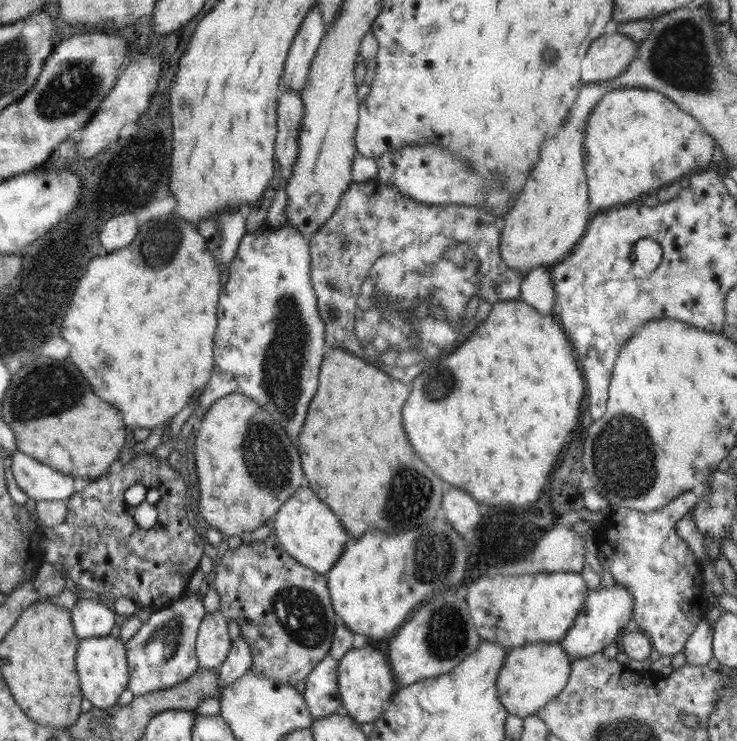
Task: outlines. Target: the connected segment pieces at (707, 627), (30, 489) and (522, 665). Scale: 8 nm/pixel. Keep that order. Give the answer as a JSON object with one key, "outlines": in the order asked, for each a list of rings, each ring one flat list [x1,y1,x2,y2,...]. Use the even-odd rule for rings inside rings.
{"outlines":[[[708,618,701,619,685,645,686,665,706,666,713,658,714,624]],[[17,450,10,459,16,484,35,502,66,501,79,487,78,480,73,476,62,474,29,454]],[[533,643,528,646,509,650,503,668,498,672,498,697,506,707,508,714,515,714,523,719,539,714,541,708,550,703,552,698,564,690,572,670,571,657,563,650,562,644]]]}

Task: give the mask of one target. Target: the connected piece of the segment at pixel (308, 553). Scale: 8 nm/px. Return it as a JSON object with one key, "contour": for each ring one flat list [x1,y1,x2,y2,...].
{"contour":[[302,484,294,495,284,501,275,518,274,534,286,552,298,563,322,574,334,566,350,539,340,519,310,490,308,484]]}

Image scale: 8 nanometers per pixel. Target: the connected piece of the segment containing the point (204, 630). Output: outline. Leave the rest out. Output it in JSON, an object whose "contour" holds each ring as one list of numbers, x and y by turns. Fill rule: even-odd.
{"contour":[[222,611,206,613,197,633,196,653,200,669,214,670,226,660,232,647,228,622]]}

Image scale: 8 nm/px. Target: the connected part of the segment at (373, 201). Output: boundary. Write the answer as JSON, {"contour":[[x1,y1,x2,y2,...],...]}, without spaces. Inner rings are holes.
{"contour":[[370,180,368,182,353,182,342,194,338,207,330,216,326,223,322,224,314,235,308,238,310,243,310,276,312,278,312,287,318,297,318,311,320,311,322,322,326,327,326,344,328,348,340,347,346,349,354,355,358,355,367,363,372,363,378,369,386,371,391,377,408,384,412,382,418,374,426,371,427,368,434,363,434,360,442,359,442,356,450,354,458,342,462,342,464,334,474,326,478,326,480,322,484,322,492,305,498,301,516,301,518,300,524,281,525,274,519,274,504,262,500,254,500,222,494,218,493,214,489,214,488,210,479,209,478,207,470,207,466,205,429,205,422,202,416,202,407,195,402,195,400,189,396,185,390,183,379,182,378,180],[412,236,417,236,408,247,402,249,398,253,390,253,394,250,394,240,410,240]]}

